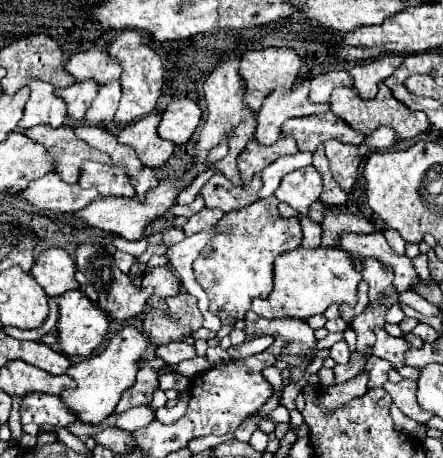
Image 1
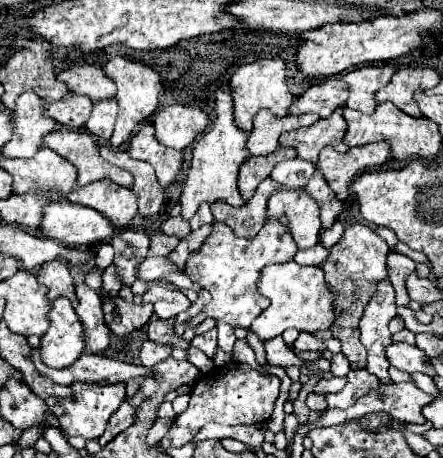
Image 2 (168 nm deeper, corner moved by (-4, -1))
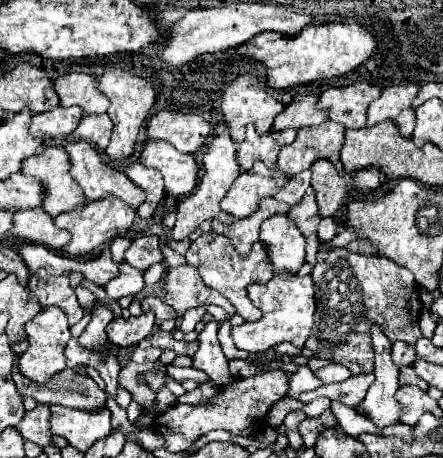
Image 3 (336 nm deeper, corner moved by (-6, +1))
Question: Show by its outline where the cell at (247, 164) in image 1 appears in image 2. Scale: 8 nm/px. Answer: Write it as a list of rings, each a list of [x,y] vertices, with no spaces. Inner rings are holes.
[[[279,147],[275,153],[271,155],[263,155],[263,157],[249,157],[241,169],[239,169],[239,193],[245,201],[249,201],[255,195],[257,185],[271,175],[273,167],[285,159],[293,159],[297,157],[295,149],[287,149],[287,147]]]

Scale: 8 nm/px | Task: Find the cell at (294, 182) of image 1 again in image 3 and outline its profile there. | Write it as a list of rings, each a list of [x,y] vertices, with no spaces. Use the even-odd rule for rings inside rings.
[[[271,215],[261,225],[259,241],[271,251],[271,263],[275,263],[275,275],[297,273],[305,261],[307,241],[289,215]]]

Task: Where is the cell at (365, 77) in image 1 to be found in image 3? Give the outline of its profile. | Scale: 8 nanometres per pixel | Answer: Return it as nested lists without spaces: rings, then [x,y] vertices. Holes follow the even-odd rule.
[[[361,81],[347,87],[329,87],[321,93],[319,107],[329,109],[329,119],[345,127],[365,127],[367,107],[381,95],[383,87]]]

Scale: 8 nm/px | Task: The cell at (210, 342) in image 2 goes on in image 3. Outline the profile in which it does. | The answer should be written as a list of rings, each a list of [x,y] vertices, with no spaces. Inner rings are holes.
[[[211,321],[204,326],[197,338],[198,350],[193,357],[192,367],[203,370],[210,379],[222,387],[233,381],[228,370],[228,359],[225,357],[218,340],[219,324]]]

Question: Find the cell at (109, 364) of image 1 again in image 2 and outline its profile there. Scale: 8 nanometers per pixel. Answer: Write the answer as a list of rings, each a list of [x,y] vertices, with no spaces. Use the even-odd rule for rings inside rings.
[[[73,383],[73,397],[67,399],[57,399],[57,397],[49,397],[47,399],[47,407],[49,411],[59,419],[59,429],[67,435],[81,435],[85,439],[97,439],[105,433],[105,425],[109,421],[109,417],[119,409],[119,405],[123,403],[125,397],[125,385],[117,383],[117,385],[89,385],[89,383]]]

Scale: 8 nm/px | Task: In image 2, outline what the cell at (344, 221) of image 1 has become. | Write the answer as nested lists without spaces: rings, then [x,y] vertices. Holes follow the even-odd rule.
[[[349,225],[345,229],[345,235],[339,243],[335,243],[329,249],[329,257],[319,265],[325,273],[325,283],[329,285],[329,291],[335,295],[333,309],[337,309],[339,317],[337,323],[331,327],[331,331],[337,335],[337,339],[343,337],[341,345],[347,343],[349,335],[359,335],[357,325],[361,319],[361,313],[373,293],[377,291],[377,283],[387,279],[387,255],[389,245],[367,225]]]

